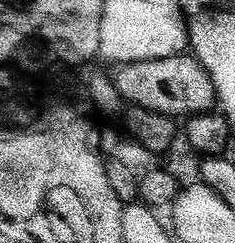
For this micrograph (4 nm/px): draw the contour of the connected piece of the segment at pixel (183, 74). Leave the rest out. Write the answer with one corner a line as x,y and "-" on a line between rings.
187,52
164,58
120,62
114,70
111,74
112,82
126,103
149,108
163,115
188,118
193,114
208,113
217,100
212,78
203,65

